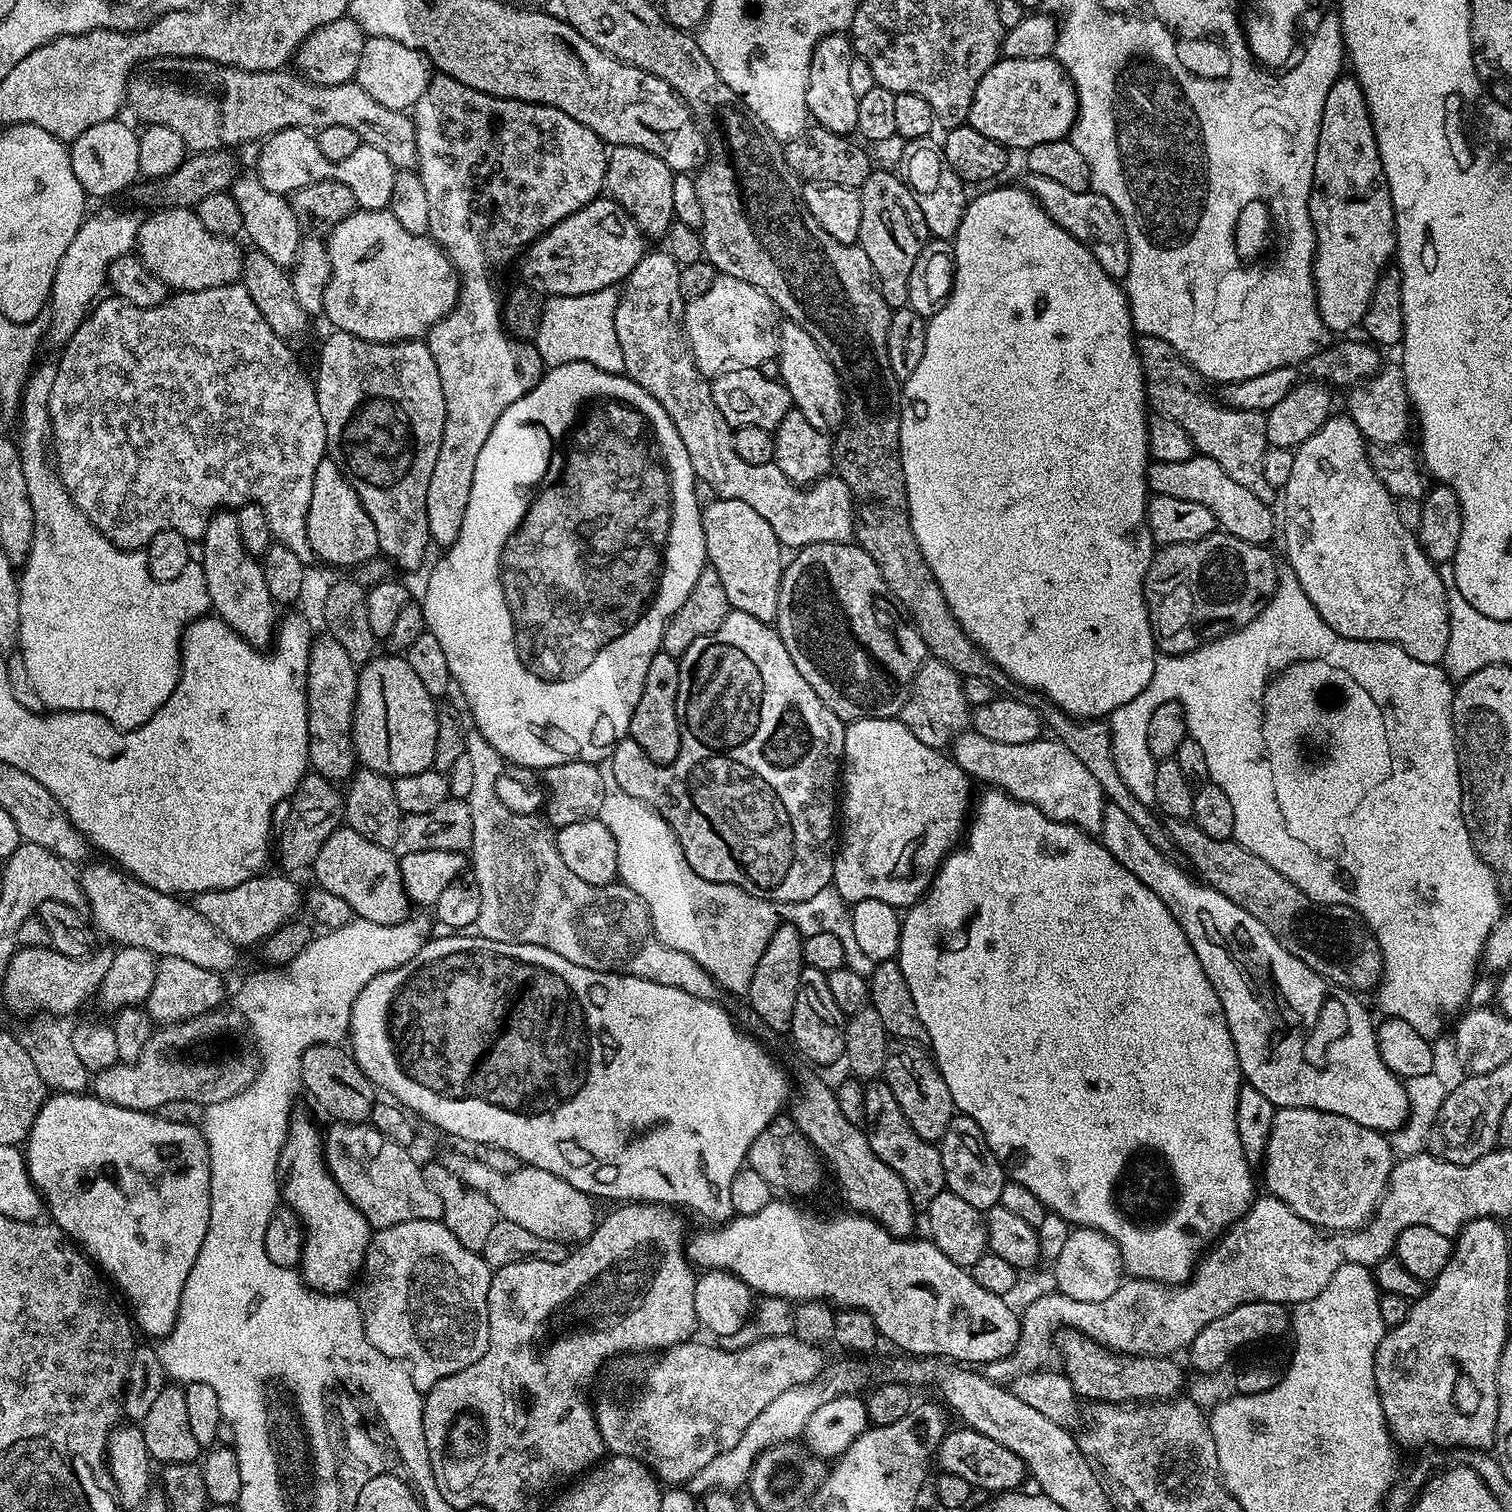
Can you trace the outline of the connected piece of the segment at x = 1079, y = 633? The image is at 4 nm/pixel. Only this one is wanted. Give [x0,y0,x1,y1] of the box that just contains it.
[900,186,1158,720]

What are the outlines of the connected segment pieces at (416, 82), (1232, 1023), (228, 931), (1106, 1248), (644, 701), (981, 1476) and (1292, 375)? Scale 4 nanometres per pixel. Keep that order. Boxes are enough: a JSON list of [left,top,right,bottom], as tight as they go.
[[354,36,434,112],[1102,802,1409,1134],[194,874,301,950],[1051,1227,1122,1302],[628,651,680,764],[935,1426,1026,1494],[1218,341,1382,414]]

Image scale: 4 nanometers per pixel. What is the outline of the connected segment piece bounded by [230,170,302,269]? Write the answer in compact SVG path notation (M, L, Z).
M248 170L245 176L244 173L237 175L230 191L234 202L238 202L238 210L242 210L243 235L248 236L249 242L252 243L249 245L255 251L266 254L266 258L278 262L278 266L291 269L300 249L302 229L298 226L298 218L294 218L289 197L274 194L274 190L266 190L260 177L252 170Z

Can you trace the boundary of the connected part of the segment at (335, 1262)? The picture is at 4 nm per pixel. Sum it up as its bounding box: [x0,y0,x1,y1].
[279,1114,374,1294]

